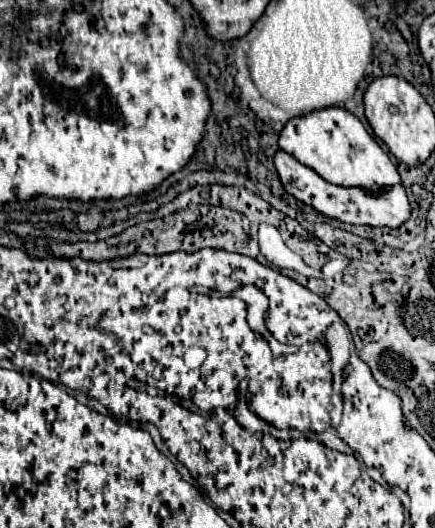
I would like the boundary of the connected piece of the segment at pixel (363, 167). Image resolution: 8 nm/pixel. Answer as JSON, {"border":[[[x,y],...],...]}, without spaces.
{"border":[[[344,108],[314,110],[302,118],[286,122],[278,140],[280,150],[292,154],[304,166],[316,170],[322,178],[338,186],[360,186],[368,192],[376,192],[384,186],[400,184],[396,166],[378,142],[366,132],[364,124]]]}

